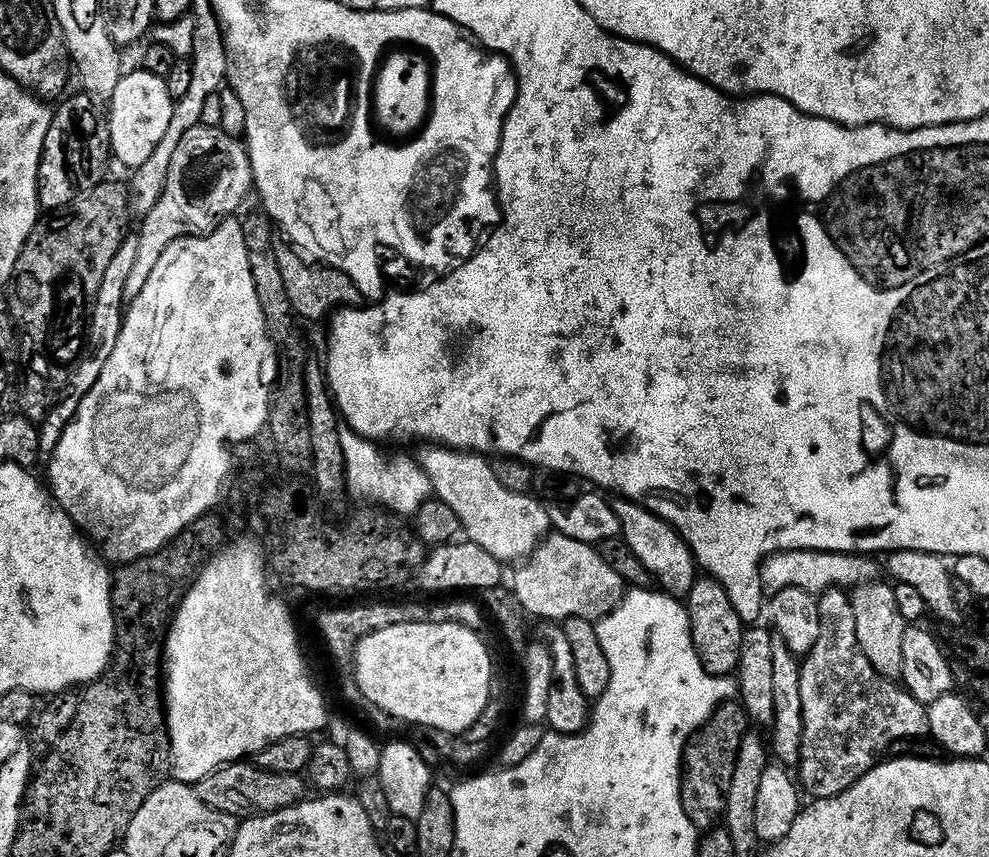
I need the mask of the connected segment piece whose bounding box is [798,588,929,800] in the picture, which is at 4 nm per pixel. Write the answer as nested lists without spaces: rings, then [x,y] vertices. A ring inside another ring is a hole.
[[[832,588],[819,597],[818,603],[820,605],[822,634],[818,638],[814,650],[803,657],[800,665],[800,693],[802,694],[804,741],[802,742],[802,750],[800,751],[800,763],[798,765],[800,776],[798,772],[798,780],[807,795],[809,792],[812,798],[816,800],[829,800],[835,796],[841,796],[847,788],[853,788],[870,769],[881,763],[882,757],[885,755],[883,752],[886,751],[891,744],[896,744],[899,740],[916,740],[919,736],[927,737],[929,735],[928,709],[925,704],[918,702],[918,698],[911,696],[907,688],[901,686],[895,680],[887,680],[886,677],[878,675],[874,670],[874,666],[870,666],[870,658],[866,658],[866,654],[862,654],[862,646],[858,646],[858,626],[854,626],[854,606],[852,605],[851,595],[849,595],[845,589]]]

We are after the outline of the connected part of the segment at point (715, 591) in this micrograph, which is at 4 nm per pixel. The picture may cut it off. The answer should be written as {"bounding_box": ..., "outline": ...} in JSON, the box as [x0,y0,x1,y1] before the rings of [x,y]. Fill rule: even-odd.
{"bounding_box":[686,579,746,677],"outline":[[[697,579],[691,594],[686,597],[686,607],[692,623],[694,650],[704,663],[704,668],[714,676],[731,677],[740,666],[746,626],[738,618],[738,610],[734,610],[726,590],[717,580]]]}

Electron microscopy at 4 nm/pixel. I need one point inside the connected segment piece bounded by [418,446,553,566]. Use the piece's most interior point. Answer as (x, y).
(511, 525)

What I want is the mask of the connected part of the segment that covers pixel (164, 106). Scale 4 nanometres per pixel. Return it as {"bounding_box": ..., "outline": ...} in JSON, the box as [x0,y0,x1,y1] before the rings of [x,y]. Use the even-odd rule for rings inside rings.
{"bounding_box":[106,71,176,170],"outline":[[[129,71],[118,82],[118,90],[114,90],[109,108],[112,109],[106,112],[106,119],[115,163],[125,164],[128,170],[138,169],[150,154],[154,154],[154,150],[158,150],[158,142],[162,142],[166,130],[170,130],[176,105],[170,98],[168,81],[153,72]]]}

